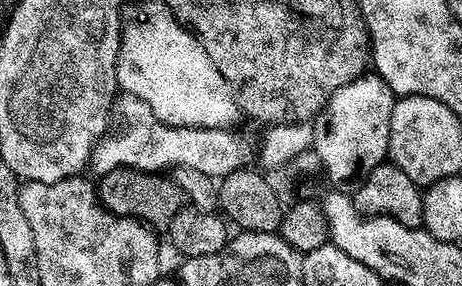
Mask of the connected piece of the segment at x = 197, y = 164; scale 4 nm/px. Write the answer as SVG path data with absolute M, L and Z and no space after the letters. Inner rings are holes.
M123 94L117 102L113 129L100 140L91 154L90 173L98 176L114 170L167 172L176 166L197 168L197 172L205 172L205 176L221 180L235 170L244 169L243 142L231 128L185 128L165 124L153 116L153 108L149 108L145 100L137 100L137 96L132 94Z

